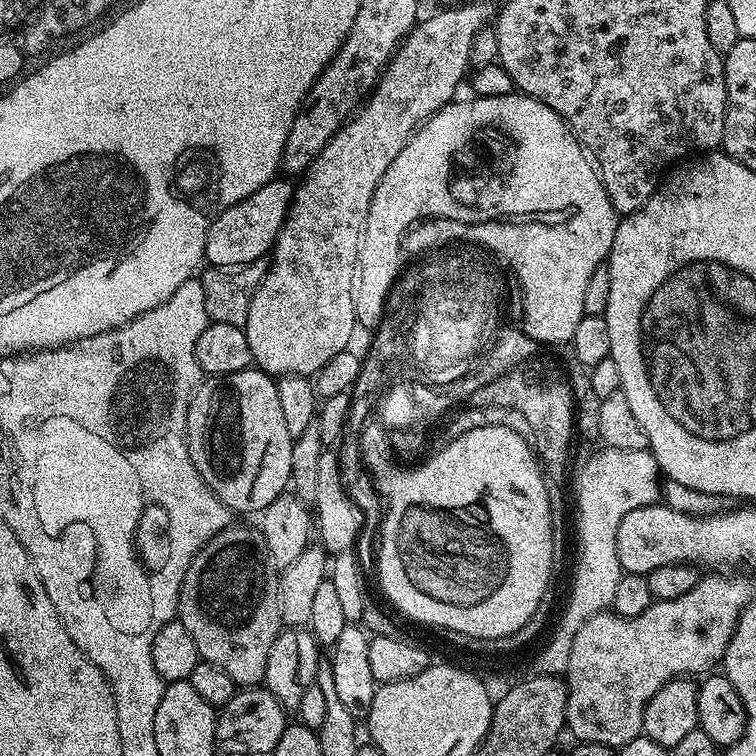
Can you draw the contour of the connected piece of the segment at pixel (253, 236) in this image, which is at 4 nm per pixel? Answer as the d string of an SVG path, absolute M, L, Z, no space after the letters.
M273 178L266 182L254 194L250 194L242 202L230 206L219 213L209 223L202 236L202 256L213 268L235 270L255 260L265 259L276 242L276 235L288 216L288 207L292 204L293 185L281 178Z

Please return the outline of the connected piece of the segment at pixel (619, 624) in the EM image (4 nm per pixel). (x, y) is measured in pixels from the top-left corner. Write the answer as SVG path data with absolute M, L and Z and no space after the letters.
M712 574L716 576L703 576L701 575L699 579L697 579L695 586L688 592L682 594L681 596L673 596L669 595L667 600L657 600L653 599L652 605L649 606L646 610L642 610L639 612L637 616L619 616L616 612L611 611L611 610L605 610L602 612L597 612L595 616L592 616L589 618L589 620L584 623L580 629L578 630L578 634L574 638L574 642L572 643L572 649L570 650L570 662L568 663L568 671L566 673L566 687L568 689L568 700L564 704L564 714L566 717L566 728L567 731L570 733L571 731L573 732L574 735L577 737L575 738L577 741L580 742L587 742L590 744L605 744L608 748L614 748L614 749L620 749L622 745L624 745L626 742L630 742L633 738L635 738L638 735L641 735L642 729L644 727L644 707L646 706L646 702L648 701L649 698L652 697L655 692L658 691L659 688L666 683L667 680L674 680L677 678L684 678L687 677L689 674L696 674L692 672L700 672L703 673L705 670L703 668L708 668L711 666L712 663L719 661L721 657L723 657L724 651L728 649L728 643L730 642L730 638L732 637L732 634L734 630L736 629L736 622L738 618L740 617L741 612L743 612L745 606L749 604L752 599L754 599L754 592L752 592L752 584L750 581L747 580L746 577L744 576L736 576L740 574L728 574L728 577L720 576L724 574Z

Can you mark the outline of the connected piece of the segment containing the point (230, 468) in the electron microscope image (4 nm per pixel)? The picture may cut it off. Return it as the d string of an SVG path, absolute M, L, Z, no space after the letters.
M250 366L246 370L238 370L234 374L222 374L221 376L208 376L201 379L196 385L196 391L192 394L192 401L188 404L188 413L186 414L186 428L184 430L184 440L188 444L188 457L194 462L198 470L200 479L206 481L211 495L216 496L233 513L256 512L263 513L265 508L269 508L272 503L285 491L284 487L289 487L292 479L292 442L294 437L290 430L286 430L286 421L282 418L282 406L278 403L278 390L276 389L276 380L269 373L260 371L255 366Z

